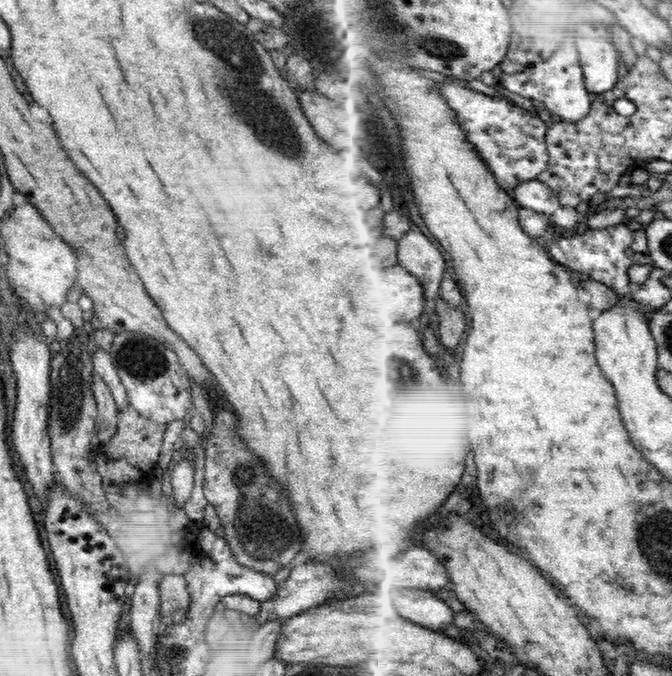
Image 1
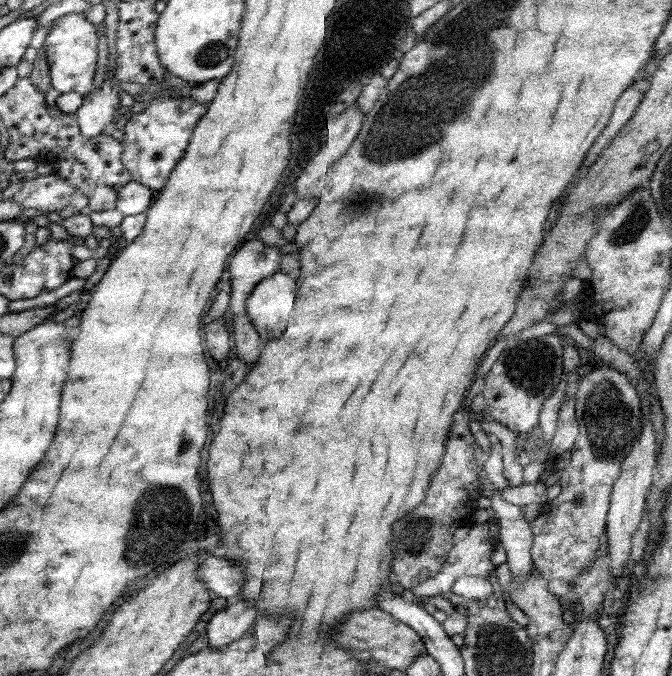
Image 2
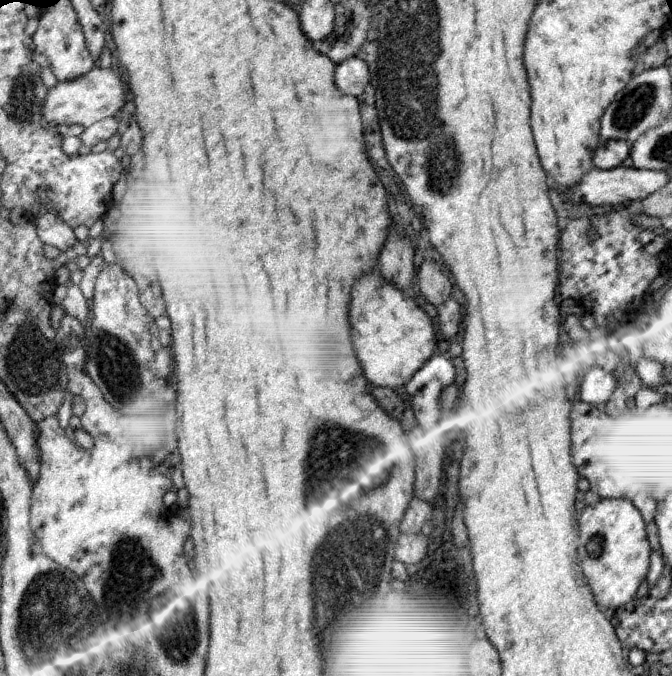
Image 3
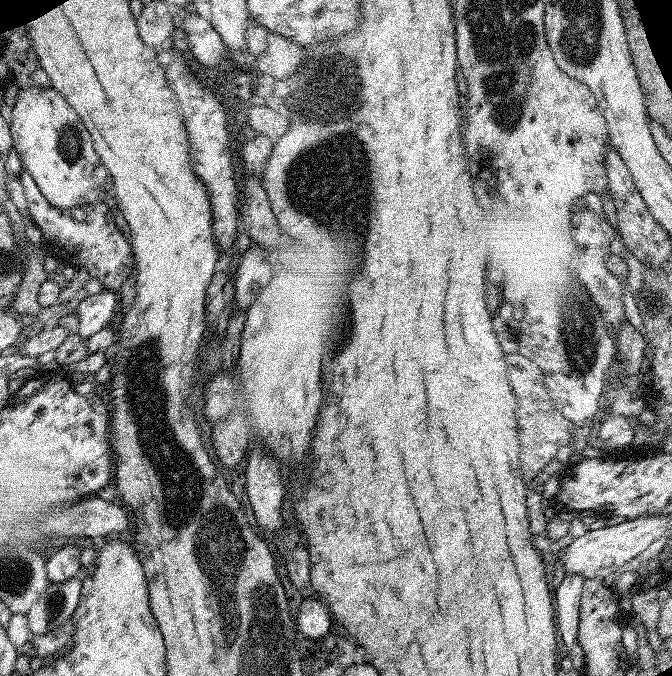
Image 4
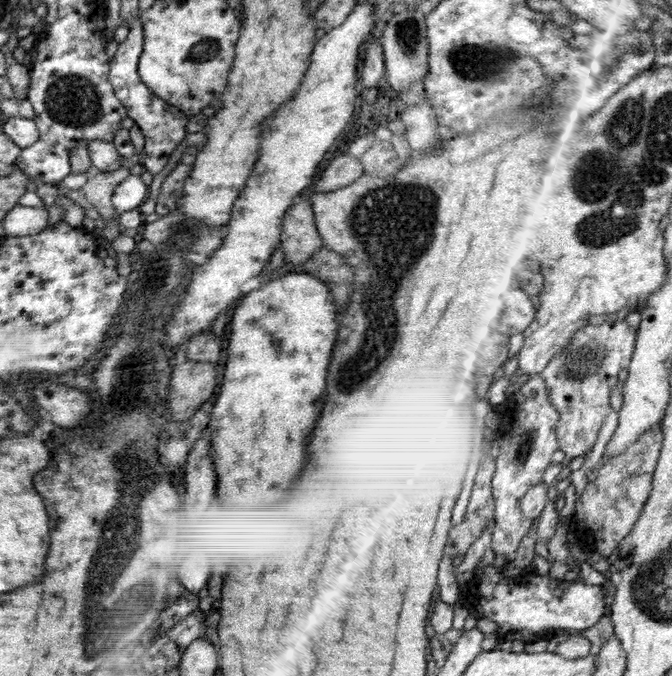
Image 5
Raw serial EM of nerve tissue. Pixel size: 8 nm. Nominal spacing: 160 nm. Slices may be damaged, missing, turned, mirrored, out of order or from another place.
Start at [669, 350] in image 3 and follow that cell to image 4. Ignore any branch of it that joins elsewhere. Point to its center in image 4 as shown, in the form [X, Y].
[38, 344]

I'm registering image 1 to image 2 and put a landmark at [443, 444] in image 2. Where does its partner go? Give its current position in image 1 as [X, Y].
[229, 446]

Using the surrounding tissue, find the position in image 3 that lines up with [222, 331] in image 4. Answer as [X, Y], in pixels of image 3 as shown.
[455, 350]

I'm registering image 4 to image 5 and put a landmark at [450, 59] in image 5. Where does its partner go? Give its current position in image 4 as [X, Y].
[296, 16]

